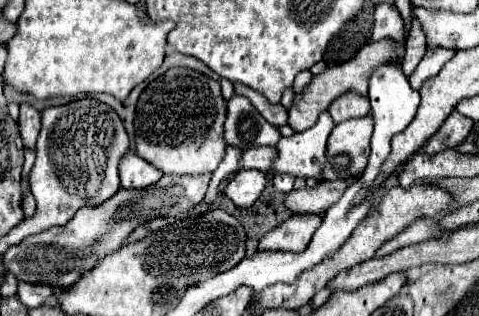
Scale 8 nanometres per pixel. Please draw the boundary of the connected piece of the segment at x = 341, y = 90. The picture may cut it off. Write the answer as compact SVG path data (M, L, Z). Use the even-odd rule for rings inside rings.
M383 38L379 42L363 46L359 50L359 54L355 58L351 58L349 62L339 64L339 66L331 66L325 72L313 76L311 86L303 94L297 94L293 106L289 108L289 126L295 132L301 132L301 130L307 130L309 126L315 126L319 114L325 112L331 106L333 100L337 100L339 96L347 94L349 90L353 90L353 92L357 92L361 96L367 96L367 84L369 84L369 78L371 78L373 70L383 66L383 64L387 64L387 62L403 62L403 58L405 58L405 44L401 46L393 38Z

